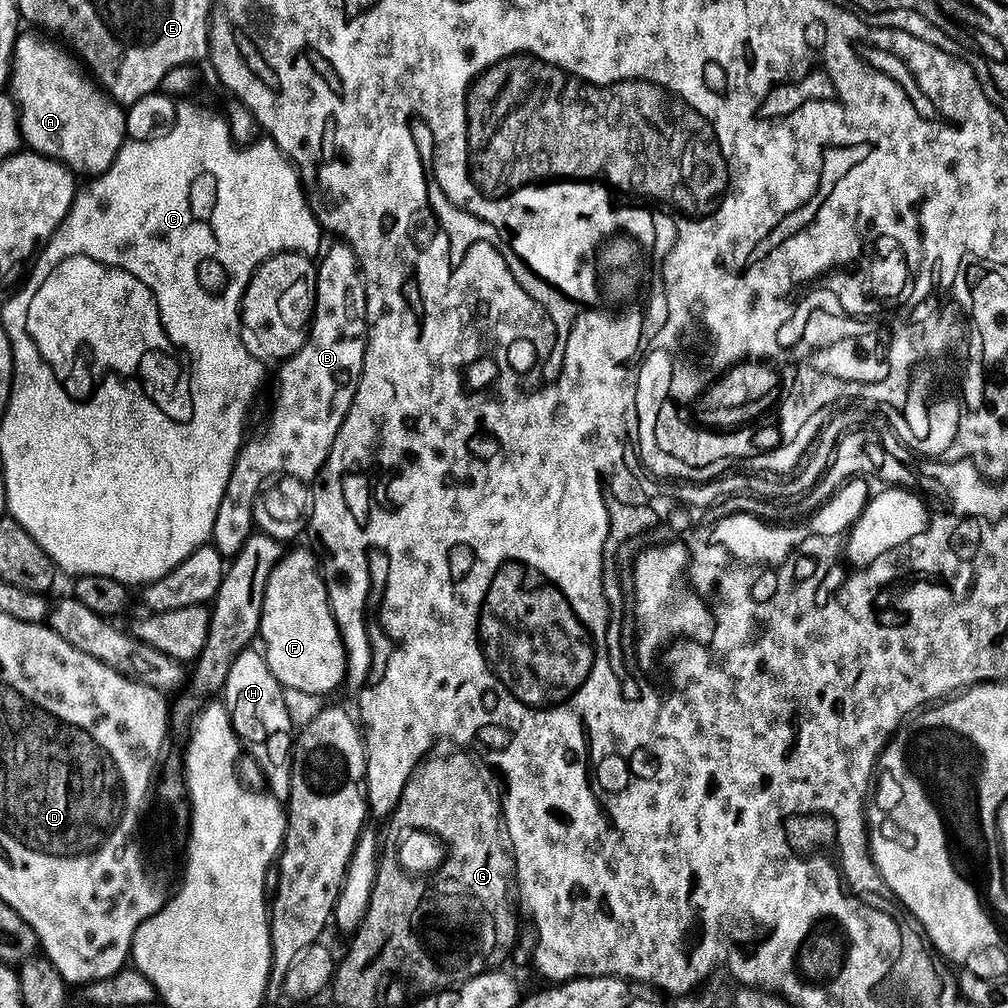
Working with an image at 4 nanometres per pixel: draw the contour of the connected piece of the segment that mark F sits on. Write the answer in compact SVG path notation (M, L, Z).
M296 548L293 552L285 551L274 570L270 570L270 578L266 582L262 598L264 612L260 616L258 636L261 641L264 639L262 651L270 666L270 674L278 678L285 690L289 693L301 692L304 696L324 696L327 692L334 691L339 684L345 683L348 658L344 651L344 638L332 613L332 601L328 595L328 586L322 575L317 553L312 552L307 552L304 548Z

